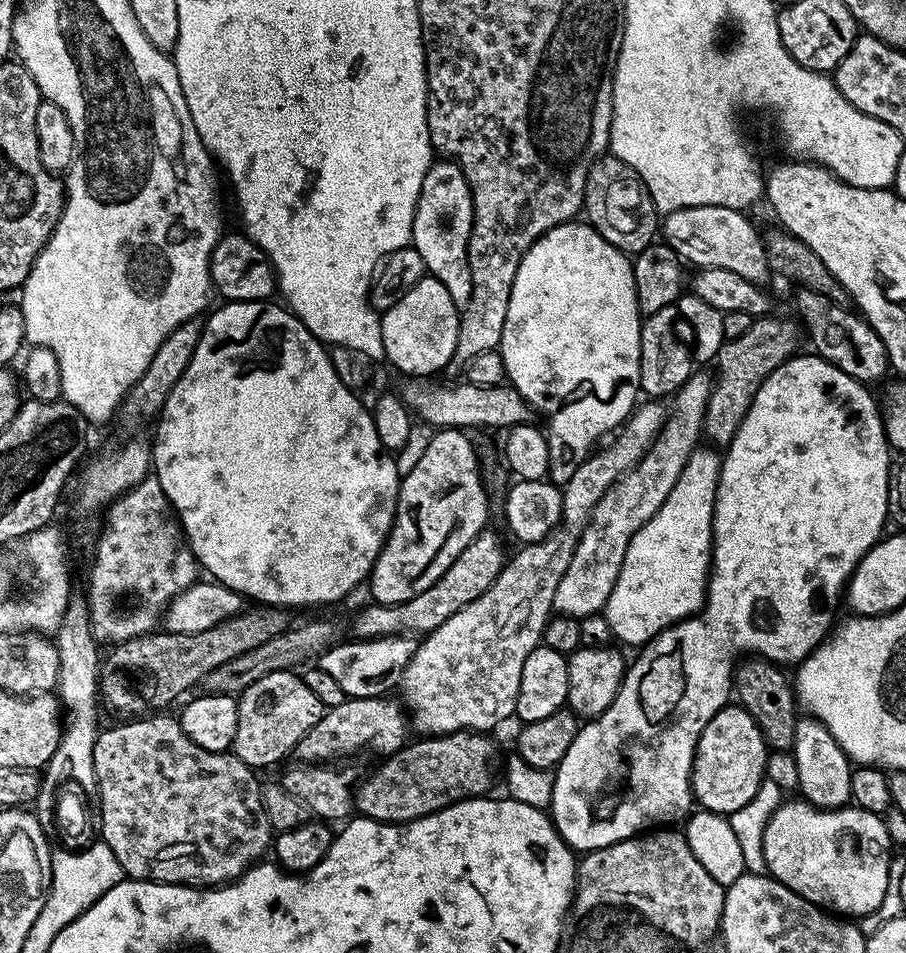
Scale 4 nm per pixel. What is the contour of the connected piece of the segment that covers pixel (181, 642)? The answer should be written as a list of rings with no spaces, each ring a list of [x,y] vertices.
[[[259,607],[241,611],[218,626],[194,634],[160,630],[121,641],[107,658],[105,655],[99,669],[99,695],[103,703],[110,704],[125,716],[165,709],[162,707],[172,703],[188,688],[197,687],[211,670],[288,630],[290,621],[285,609]]]

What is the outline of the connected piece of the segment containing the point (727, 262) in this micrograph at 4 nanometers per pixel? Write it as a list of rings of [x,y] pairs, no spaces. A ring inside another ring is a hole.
[[[700,206],[669,212],[662,222],[662,236],[681,259],[699,269],[722,268],[764,286],[772,278],[766,245],[755,226],[741,209],[724,206]]]

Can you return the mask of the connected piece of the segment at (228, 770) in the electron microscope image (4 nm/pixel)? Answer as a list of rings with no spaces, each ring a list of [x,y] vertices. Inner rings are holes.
[[[152,714],[147,718],[132,718],[129,724],[120,724],[117,728],[106,727],[99,733],[93,750],[94,770],[99,784],[100,800],[100,836],[99,839],[118,858],[125,877],[134,880],[154,880],[158,884],[182,884],[185,886],[223,886],[236,880],[261,859],[264,851],[269,851],[274,840],[274,829],[268,822],[268,815],[262,806],[261,781],[256,781],[257,773],[241,762],[235,754],[211,752],[198,746],[186,735],[179,719],[175,715]]]

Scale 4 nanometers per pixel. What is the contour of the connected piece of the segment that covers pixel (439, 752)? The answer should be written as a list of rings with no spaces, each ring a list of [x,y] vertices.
[[[465,730],[463,732],[449,732],[447,736],[424,736],[423,738],[413,739],[411,742],[405,744],[402,750],[398,750],[393,756],[387,757],[364,781],[359,781],[358,787],[354,792],[354,808],[363,819],[377,820],[380,824],[409,824],[412,820],[417,820],[423,816],[434,814],[443,808],[449,808],[452,804],[457,804],[463,800],[474,800],[477,796],[488,796],[492,788],[492,763],[496,760],[496,744],[491,740],[491,735],[483,732],[473,732]]]

